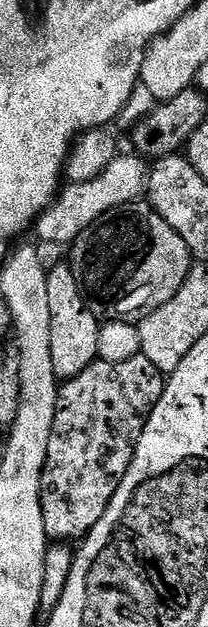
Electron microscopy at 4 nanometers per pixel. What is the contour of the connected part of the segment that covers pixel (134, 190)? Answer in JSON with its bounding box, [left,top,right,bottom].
[36,156,148,244]

